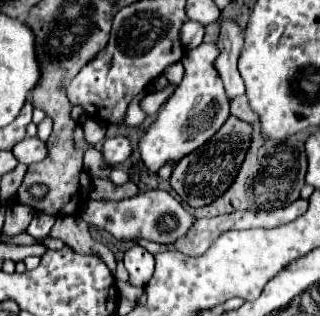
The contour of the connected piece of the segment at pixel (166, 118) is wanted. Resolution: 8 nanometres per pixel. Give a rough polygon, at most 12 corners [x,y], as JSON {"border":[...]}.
{"border":[[203,42],[139,141],[149,171],[207,143],[229,117]]}

